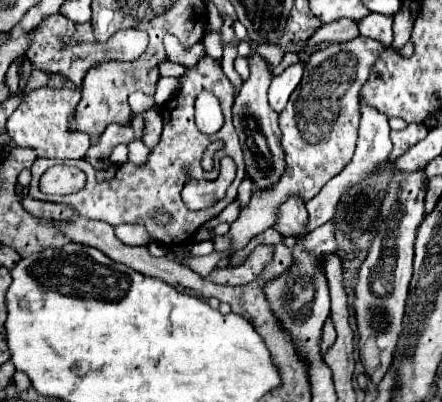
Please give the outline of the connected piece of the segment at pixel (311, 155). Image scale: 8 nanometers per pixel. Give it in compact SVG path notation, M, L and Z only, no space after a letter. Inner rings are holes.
M356 37L346 43L328 45L310 55L300 85L294 89L286 107L280 111L286 169L274 187L266 187L266 191L252 191L250 201L242 207L238 219L230 225L230 231L212 239L214 251L234 255L236 251L244 249L252 237L270 229L278 221L278 211L288 197L300 197L304 203L308 203L326 181L338 175L346 163L350 163L360 123L358 93L384 49L386 47L374 39Z

